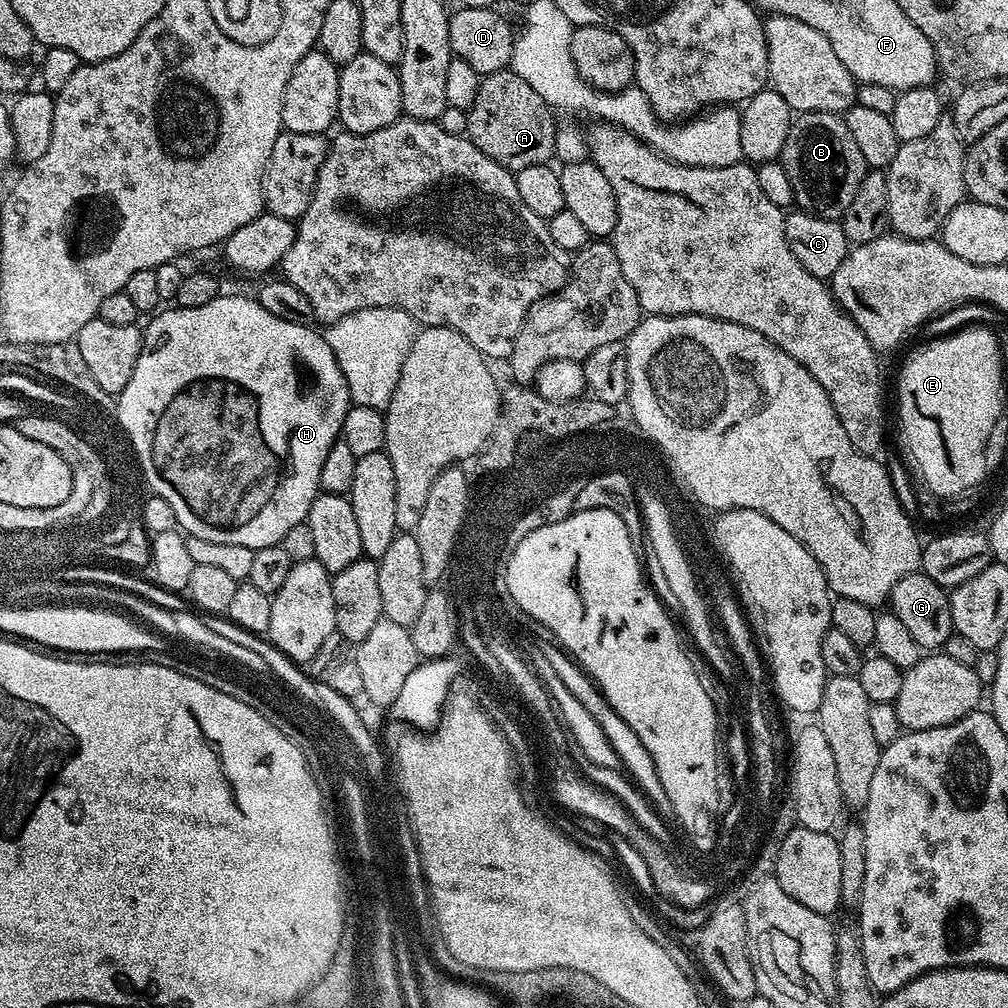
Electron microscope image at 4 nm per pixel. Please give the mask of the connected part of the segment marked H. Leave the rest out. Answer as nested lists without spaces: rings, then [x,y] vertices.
[[[221,294],[214,298],[214,302],[206,302],[206,306],[168,306],[157,311],[149,320],[152,321],[148,328],[143,329],[144,345],[138,354],[134,374],[130,374],[130,382],[126,382],[120,391],[115,407],[116,418],[120,420],[135,452],[143,483],[152,487],[149,488],[151,495],[166,498],[166,502],[174,509],[177,525],[189,536],[206,538],[206,542],[250,546],[253,550],[279,544],[292,527],[307,521],[310,506],[321,495],[322,462],[326,462],[330,446],[341,439],[342,422],[348,413],[350,401],[346,378],[338,366],[338,358],[334,358],[334,350],[330,350],[319,331],[315,332],[315,327],[286,322],[286,318],[270,314],[270,310],[266,310],[259,299],[252,297],[251,300],[248,296]]]

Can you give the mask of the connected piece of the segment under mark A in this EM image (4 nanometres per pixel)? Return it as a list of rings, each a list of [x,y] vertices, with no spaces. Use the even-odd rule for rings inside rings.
[[[514,71],[492,72],[483,77],[474,106],[468,108],[467,114],[468,139],[482,150],[482,154],[494,158],[498,166],[513,174],[526,170],[526,166],[549,163],[556,155],[558,123],[554,109],[534,86],[530,86],[530,82],[518,78]]]

